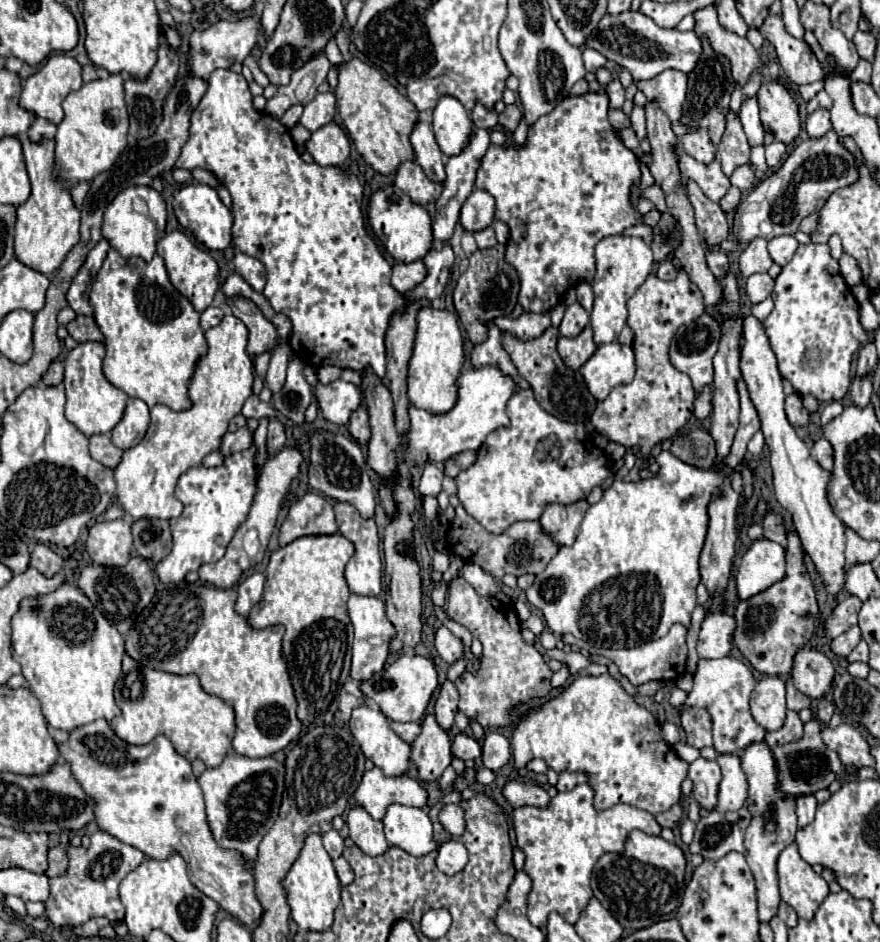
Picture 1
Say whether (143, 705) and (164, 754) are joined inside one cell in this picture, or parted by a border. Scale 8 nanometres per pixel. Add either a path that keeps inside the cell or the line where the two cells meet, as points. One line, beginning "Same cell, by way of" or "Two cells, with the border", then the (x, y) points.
Two cells, with the border (110, 721), (115, 734), (125, 740), (125, 742), (134, 745), (145, 745), (158, 735), (163, 735), (171, 741), (177, 754), (190, 761)

